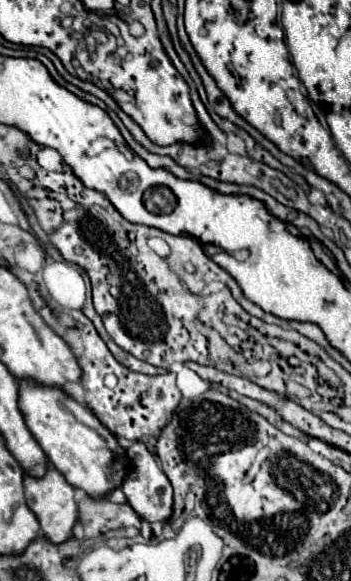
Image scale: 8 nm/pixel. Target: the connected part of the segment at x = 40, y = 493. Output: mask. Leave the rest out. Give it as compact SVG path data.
M49 466L47 474L39 480L25 476L25 500L27 506L33 510L33 514L37 516L45 538L49 538L53 544L63 544L73 536L75 522L79 520L79 510L73 500L73 486L67 484L67 480L53 466Z

